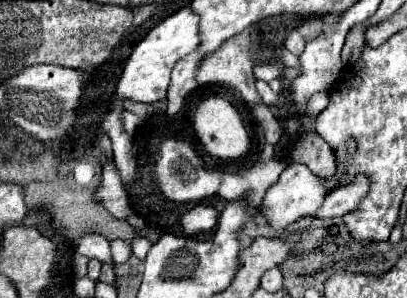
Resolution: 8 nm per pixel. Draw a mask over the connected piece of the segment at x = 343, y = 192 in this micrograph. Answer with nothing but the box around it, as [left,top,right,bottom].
[317,175,369,219]

